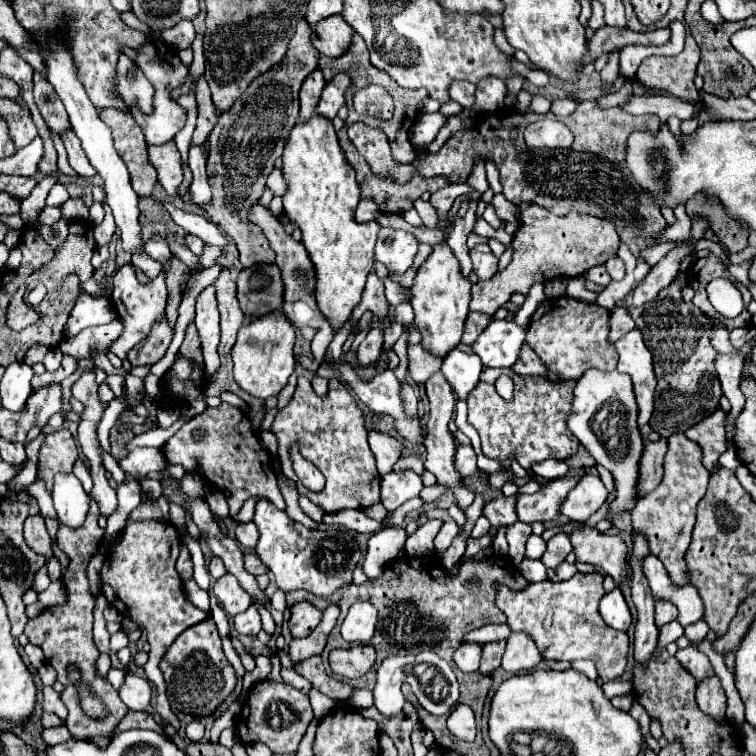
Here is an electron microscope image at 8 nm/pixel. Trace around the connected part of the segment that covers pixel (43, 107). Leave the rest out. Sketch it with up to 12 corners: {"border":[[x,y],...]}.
{"border":[[34,73],[34,101],[52,133],[72,129],[54,87]]}

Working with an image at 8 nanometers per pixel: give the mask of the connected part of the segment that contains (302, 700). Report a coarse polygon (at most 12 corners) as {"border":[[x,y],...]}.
{"border":[[260,681],[240,741],[294,753],[314,713],[302,691]]}

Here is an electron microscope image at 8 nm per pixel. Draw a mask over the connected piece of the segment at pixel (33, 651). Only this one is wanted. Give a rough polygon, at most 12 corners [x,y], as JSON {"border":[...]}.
{"border":[[26,645],[24,653],[32,667],[44,663],[44,653],[40,647]]}

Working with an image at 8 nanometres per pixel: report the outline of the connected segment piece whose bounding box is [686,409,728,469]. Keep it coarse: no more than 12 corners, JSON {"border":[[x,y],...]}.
{"border":[[712,413],[686,437],[700,445],[702,465],[712,469],[728,449],[726,413]]}

